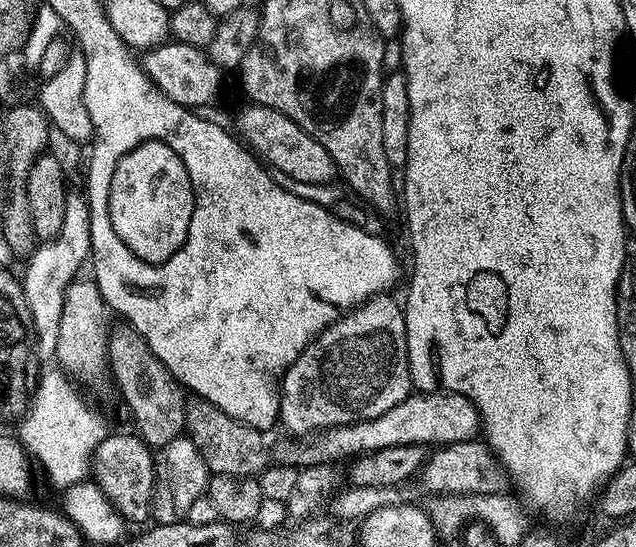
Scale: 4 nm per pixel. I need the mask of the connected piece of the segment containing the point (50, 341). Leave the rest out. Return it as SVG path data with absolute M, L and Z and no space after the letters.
M69 195L65 202L64 223L60 234L37 245L27 259L20 283L25 305L30 314L31 331L34 333L34 350L42 356L53 357L58 351L60 319L63 313L64 292L78 275L78 270L90 256L91 224L89 201L83 195Z

